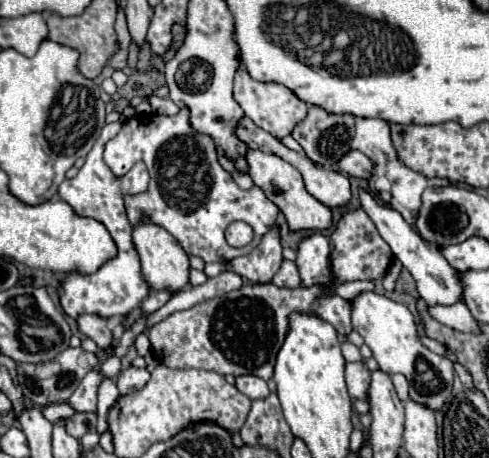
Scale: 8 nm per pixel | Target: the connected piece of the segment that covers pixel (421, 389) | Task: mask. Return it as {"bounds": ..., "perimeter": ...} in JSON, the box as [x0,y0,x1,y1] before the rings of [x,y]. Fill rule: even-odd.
{"bounds":[350,291,454,411],"perimeter":[[[364,291],[350,303],[352,327],[362,335],[364,343],[372,349],[380,369],[386,373],[406,375],[410,383],[410,399],[426,403],[426,407],[434,411],[440,409],[444,405],[444,399],[452,393],[454,363],[446,355],[436,355],[420,343],[414,317],[408,311],[408,307],[374,291]]]}

